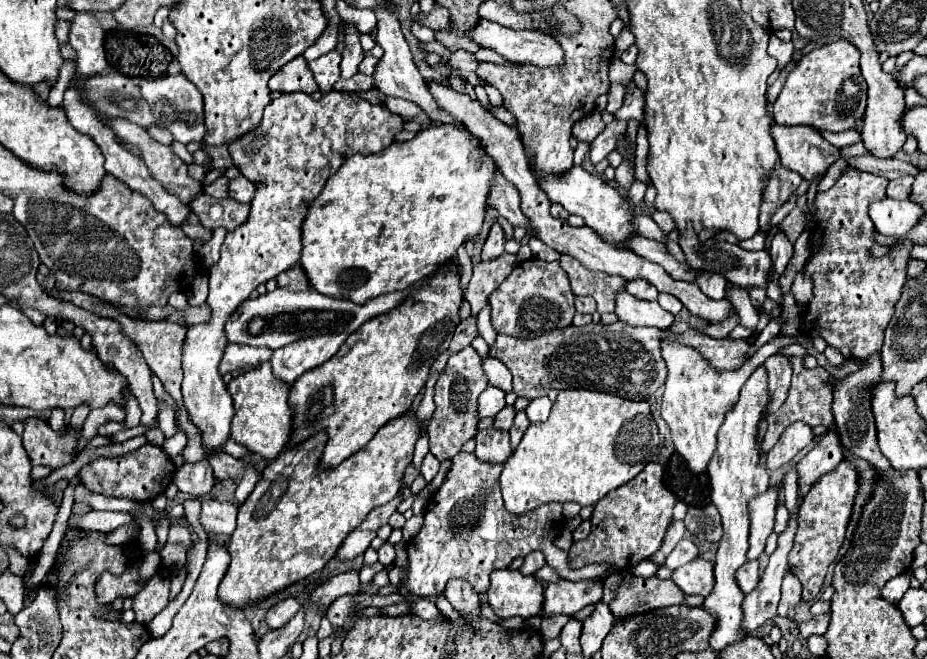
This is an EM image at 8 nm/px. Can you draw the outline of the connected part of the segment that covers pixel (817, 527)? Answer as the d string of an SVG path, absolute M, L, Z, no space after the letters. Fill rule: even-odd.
M845 458L839 462L839 466L835 470L823 474L817 480L801 502L799 530L795 536L793 550L789 552L789 566L791 566L791 572L803 584L805 602L813 602L821 592L827 568L835 560L835 556L845 540L845 532L847 532L847 526L851 520L857 490L859 490L859 472L853 466L853 462Z

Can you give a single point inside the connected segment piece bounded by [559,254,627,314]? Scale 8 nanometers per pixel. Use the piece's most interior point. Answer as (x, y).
(604, 288)

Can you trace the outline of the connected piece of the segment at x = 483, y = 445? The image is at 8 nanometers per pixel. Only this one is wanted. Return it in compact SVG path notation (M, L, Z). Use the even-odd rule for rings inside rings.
M487 428L487 430L481 430L475 436L475 440L477 440L475 454L483 462L491 462L491 464L503 462L509 456L509 452L511 452L509 432L501 432L501 430L495 430L495 428Z

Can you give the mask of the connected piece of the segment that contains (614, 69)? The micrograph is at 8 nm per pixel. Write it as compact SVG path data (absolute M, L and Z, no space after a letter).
M615 58L613 60L613 64L609 66L609 70L611 70L611 80L613 82L619 82L619 84L623 84L623 86L627 86L627 82L633 78L633 74L635 74L635 70L637 68L635 65L623 64L619 58Z

